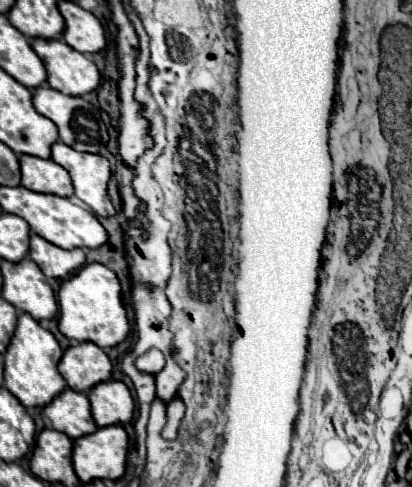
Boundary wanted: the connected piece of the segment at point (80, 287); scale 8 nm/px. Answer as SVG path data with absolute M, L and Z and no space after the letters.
M87 263L59 287L59 331L75 341L91 341L97 347L113 347L129 333L127 311L121 303L121 285L117 275L101 265Z

